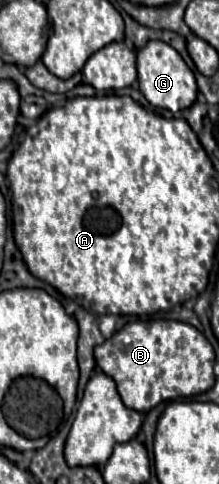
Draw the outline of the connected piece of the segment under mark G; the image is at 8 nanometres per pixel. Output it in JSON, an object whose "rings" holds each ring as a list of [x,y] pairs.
{"rings":[[[160,40],[148,42],[144,48],[138,50],[136,64],[138,64],[138,88],[152,106],[166,108],[176,114],[194,104],[196,94],[198,94],[194,72],[186,66],[182,56],[172,46],[168,46],[166,42],[160,42]]]}

